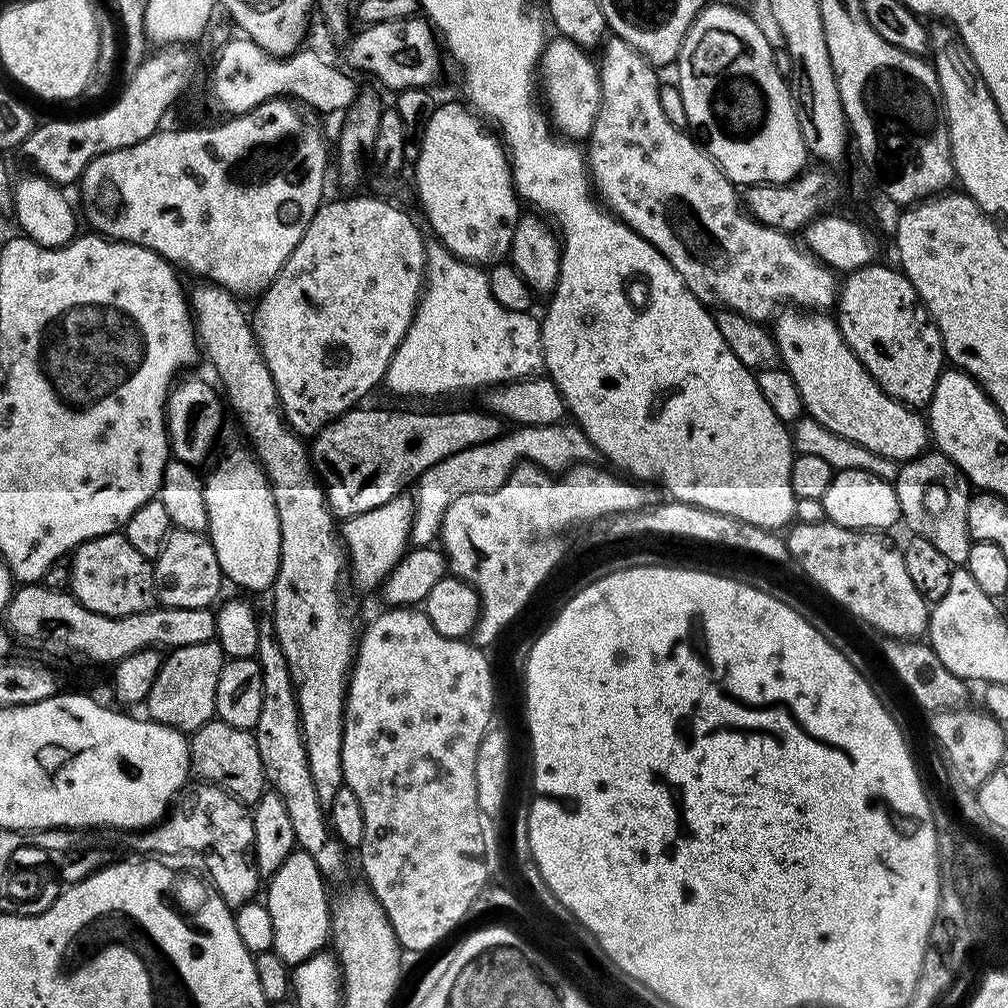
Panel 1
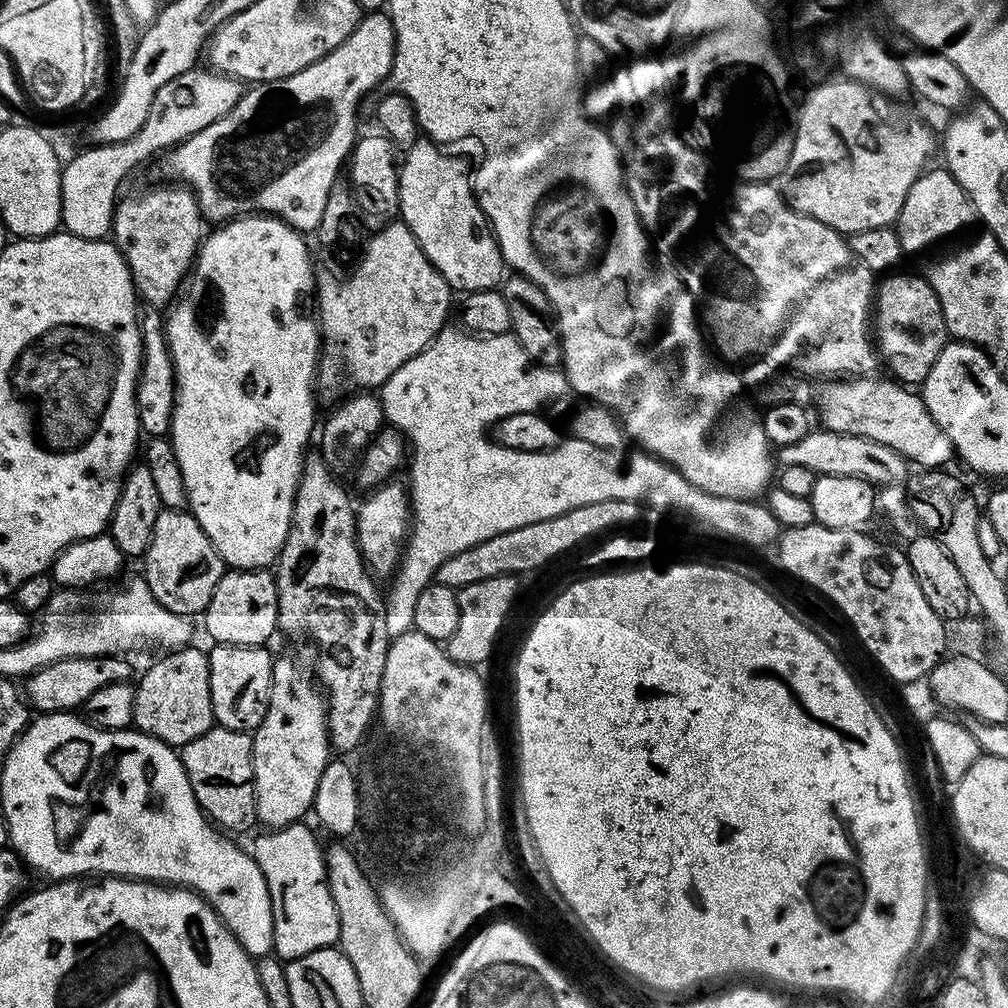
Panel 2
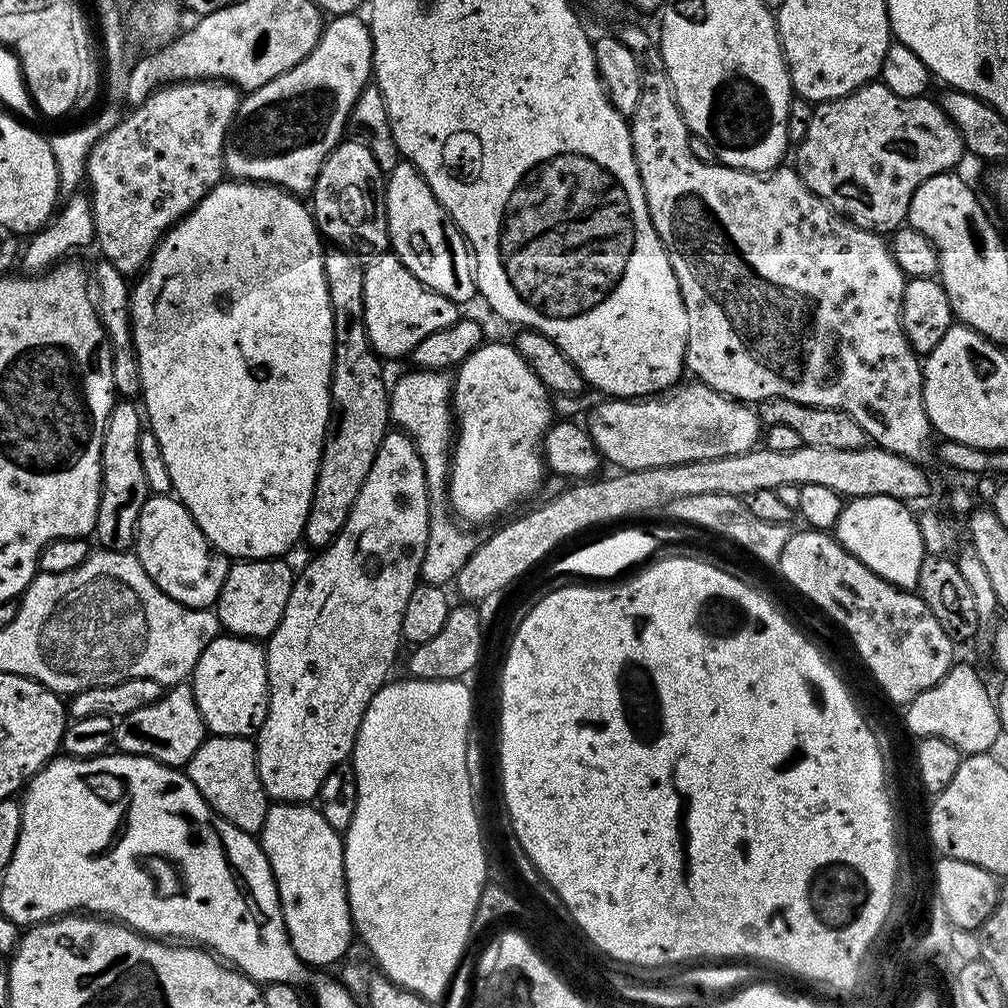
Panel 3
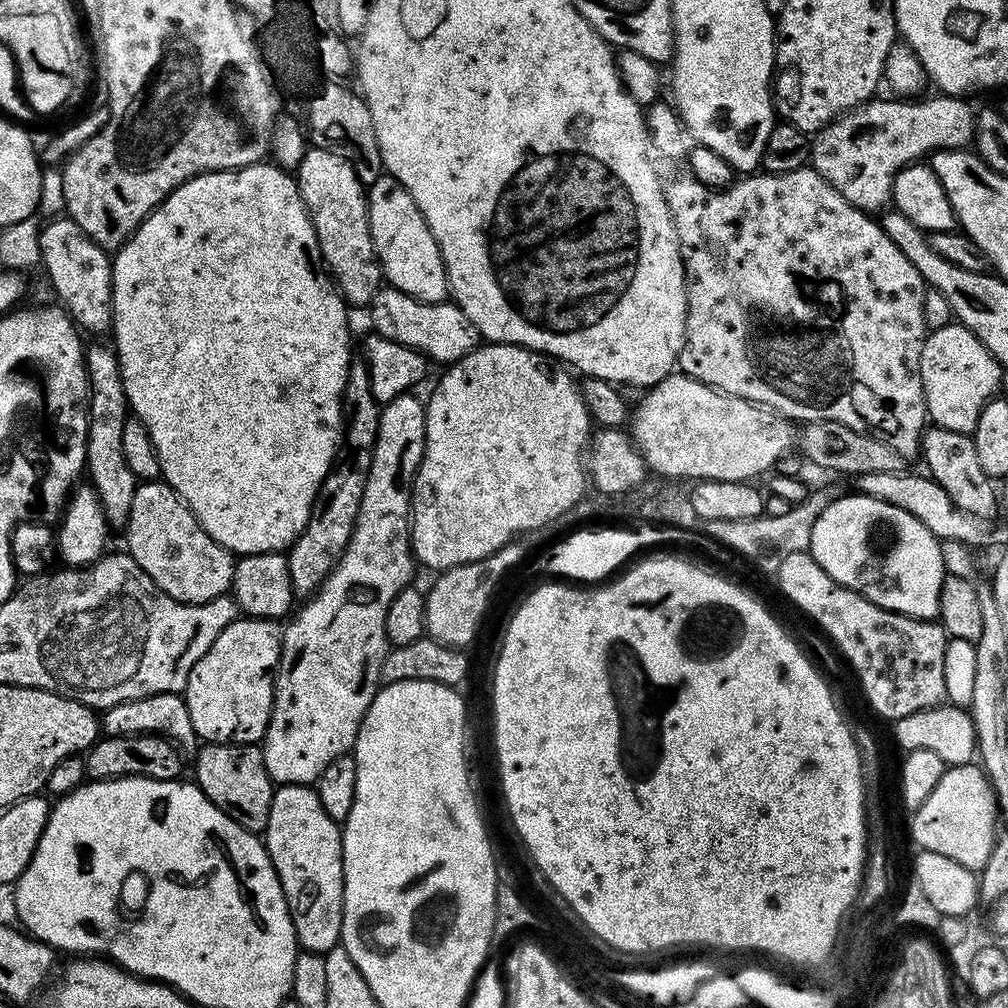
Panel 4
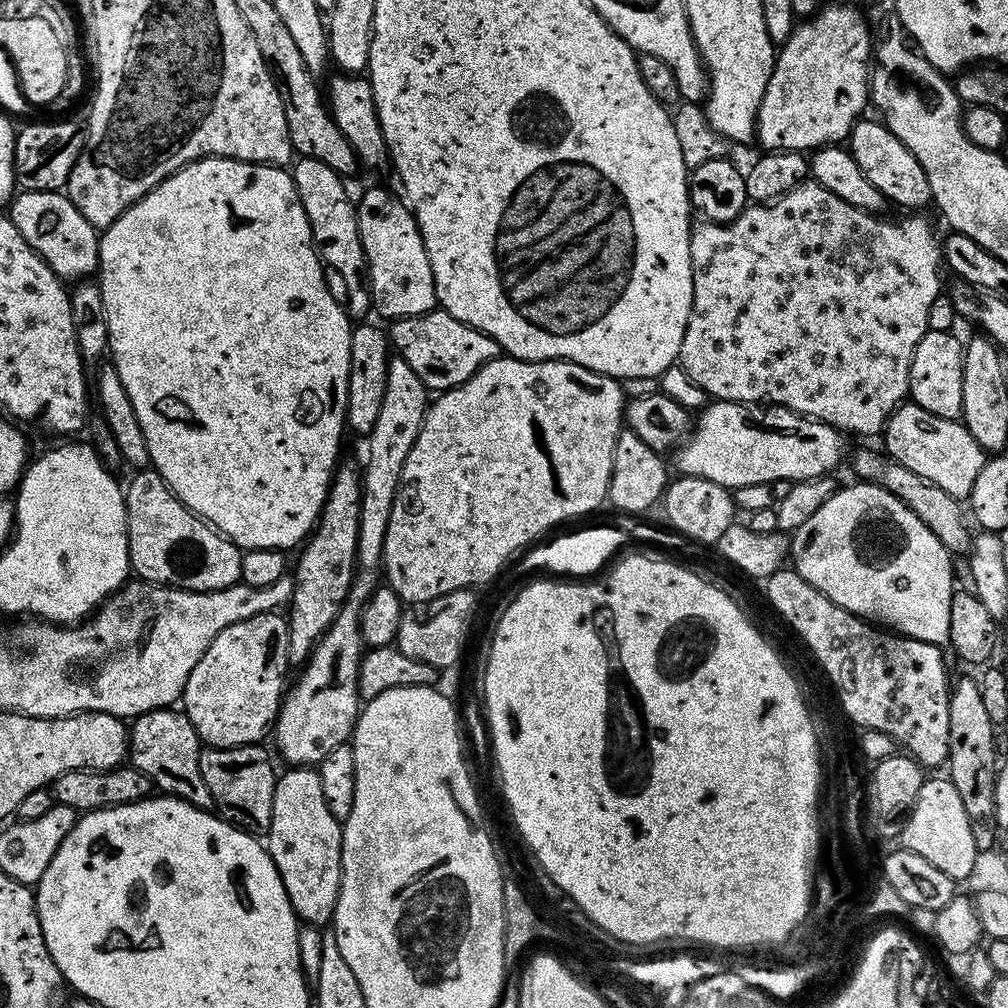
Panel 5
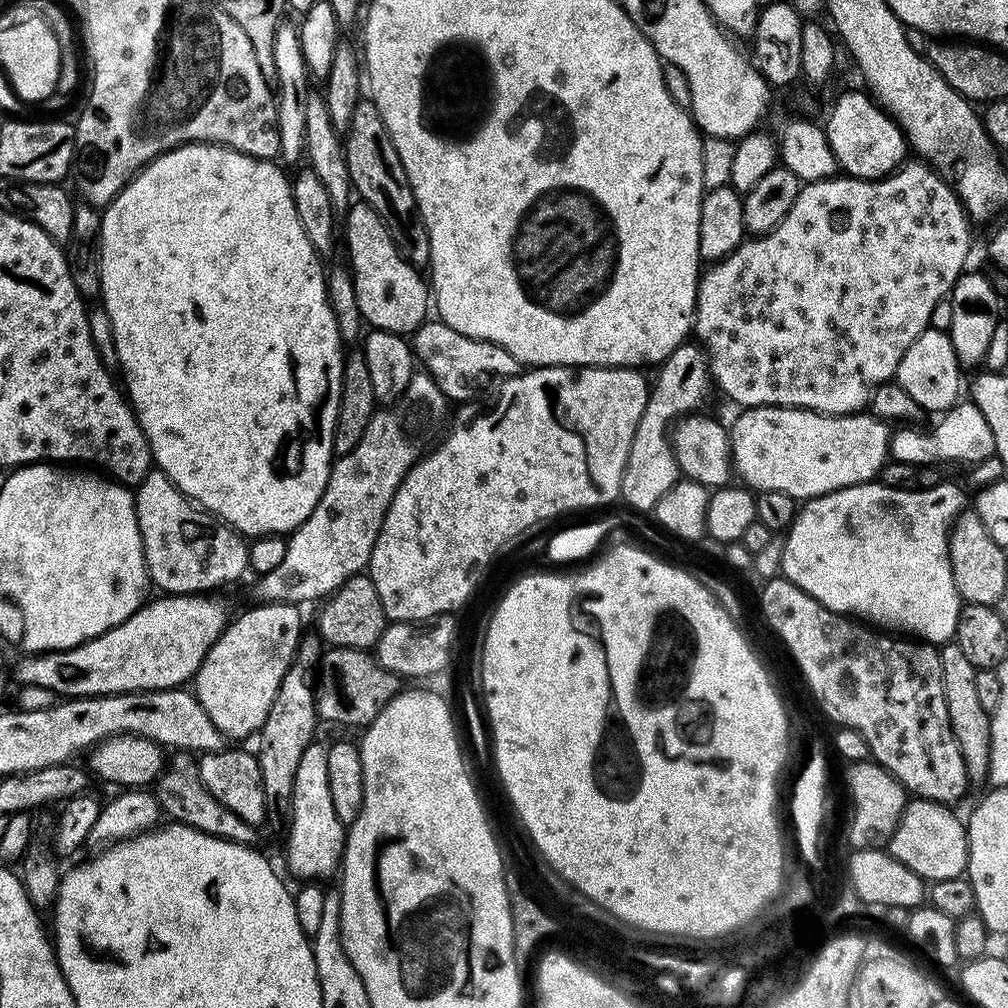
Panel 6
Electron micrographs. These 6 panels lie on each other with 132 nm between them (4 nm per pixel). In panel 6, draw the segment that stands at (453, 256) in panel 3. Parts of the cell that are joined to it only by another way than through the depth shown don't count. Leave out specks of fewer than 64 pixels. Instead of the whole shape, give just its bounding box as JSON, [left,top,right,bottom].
[344,202,430,334]

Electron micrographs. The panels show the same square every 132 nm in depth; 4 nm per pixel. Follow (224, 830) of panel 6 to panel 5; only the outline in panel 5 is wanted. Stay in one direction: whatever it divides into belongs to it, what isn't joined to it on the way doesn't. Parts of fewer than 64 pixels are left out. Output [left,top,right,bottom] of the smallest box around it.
[128,707,213,808]

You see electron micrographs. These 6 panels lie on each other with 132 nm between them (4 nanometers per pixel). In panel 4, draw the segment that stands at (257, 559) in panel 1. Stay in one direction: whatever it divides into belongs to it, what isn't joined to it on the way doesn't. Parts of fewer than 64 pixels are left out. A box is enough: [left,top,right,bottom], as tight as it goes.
[111,162,354,556]

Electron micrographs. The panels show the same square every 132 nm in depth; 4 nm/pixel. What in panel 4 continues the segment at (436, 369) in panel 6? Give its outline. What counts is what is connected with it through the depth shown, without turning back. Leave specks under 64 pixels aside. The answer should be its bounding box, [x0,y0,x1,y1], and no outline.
[372,286,481,366]

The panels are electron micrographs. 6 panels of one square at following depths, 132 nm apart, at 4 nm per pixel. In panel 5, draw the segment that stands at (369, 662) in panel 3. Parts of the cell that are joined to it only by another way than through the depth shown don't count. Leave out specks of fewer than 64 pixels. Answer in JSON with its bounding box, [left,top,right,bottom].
[274,355,430,766]

